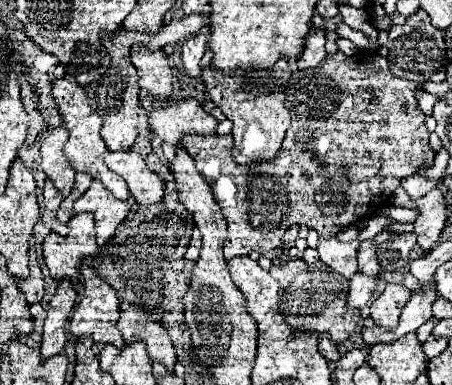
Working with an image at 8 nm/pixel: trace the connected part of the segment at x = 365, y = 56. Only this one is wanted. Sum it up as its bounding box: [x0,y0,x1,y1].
[181,52,435,258]

